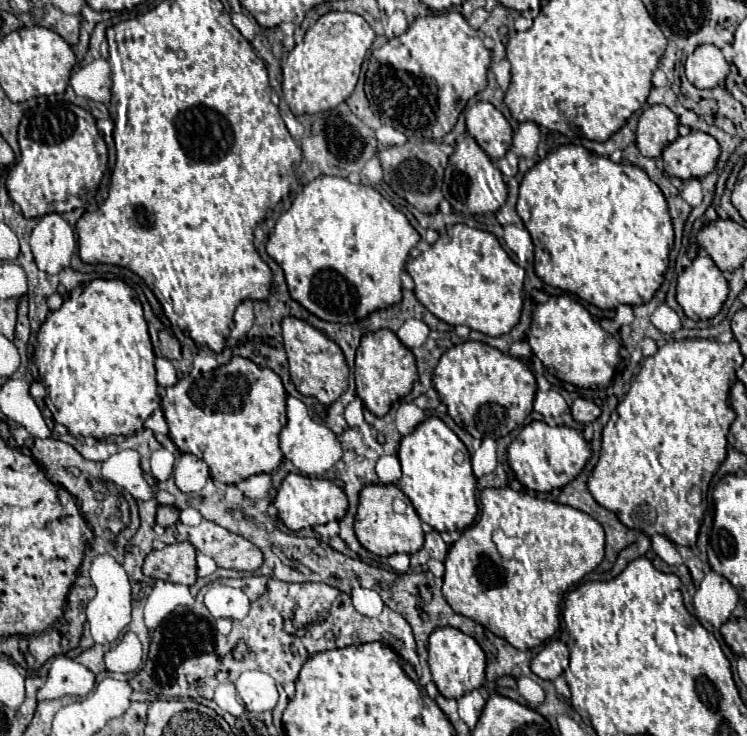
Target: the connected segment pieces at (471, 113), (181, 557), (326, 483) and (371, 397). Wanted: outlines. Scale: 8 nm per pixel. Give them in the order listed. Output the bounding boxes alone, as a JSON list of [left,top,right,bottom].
[[466,102,512,158],[142,542,196,586],[274,474,348,532],[356,330,418,416]]

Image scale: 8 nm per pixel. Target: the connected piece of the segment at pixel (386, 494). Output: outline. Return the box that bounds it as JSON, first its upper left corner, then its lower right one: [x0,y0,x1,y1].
[354,484,424,556]

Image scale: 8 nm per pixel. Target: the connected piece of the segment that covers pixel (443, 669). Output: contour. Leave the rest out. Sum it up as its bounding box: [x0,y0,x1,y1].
[428,626,486,698]

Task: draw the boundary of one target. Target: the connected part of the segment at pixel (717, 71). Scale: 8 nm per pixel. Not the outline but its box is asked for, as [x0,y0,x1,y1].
[686,44,730,88]

